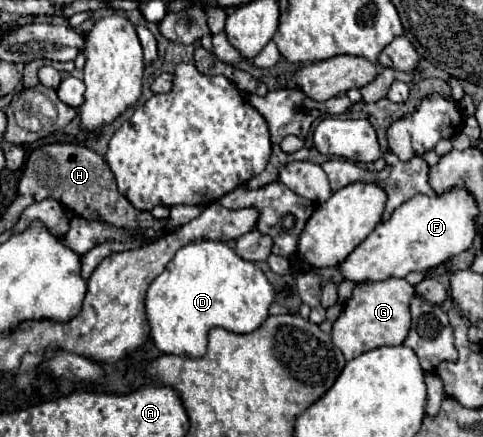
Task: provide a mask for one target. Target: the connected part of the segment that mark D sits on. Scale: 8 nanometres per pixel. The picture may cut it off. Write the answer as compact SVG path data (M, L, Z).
M205 240L183 246L175 258L165 266L165 270L153 280L147 290L147 316L151 326L151 336L155 346L163 354L177 354L189 358L203 358L207 352L207 338L211 328L225 328L235 334L247 334L257 330L269 316L269 306L275 300L273 286L265 278L265 274L255 266L255 262L243 260L229 248L225 242Z

